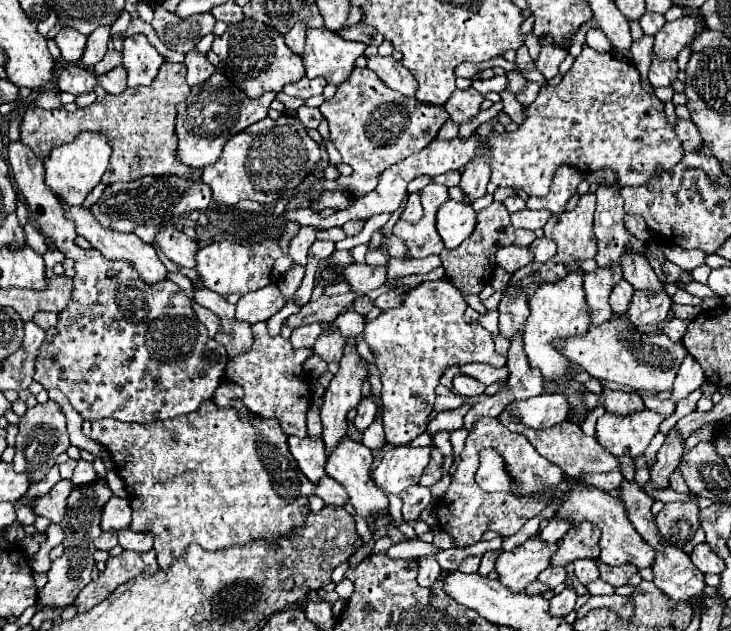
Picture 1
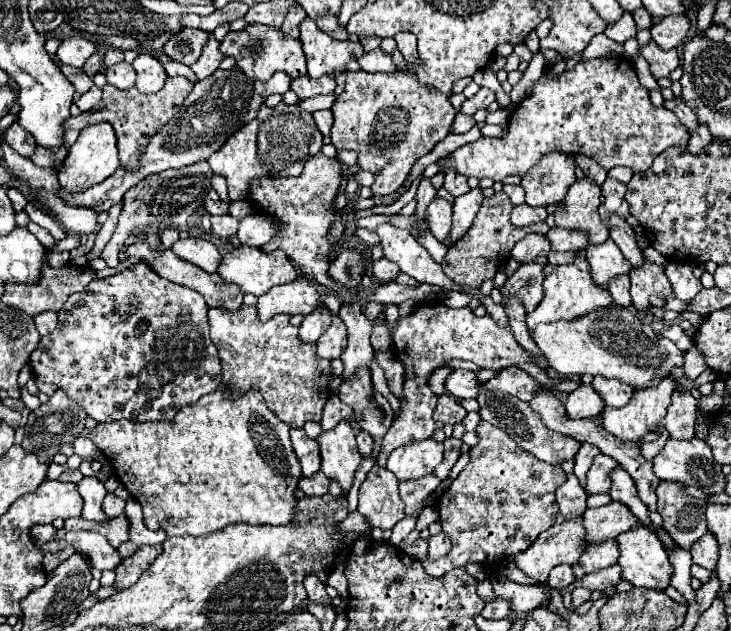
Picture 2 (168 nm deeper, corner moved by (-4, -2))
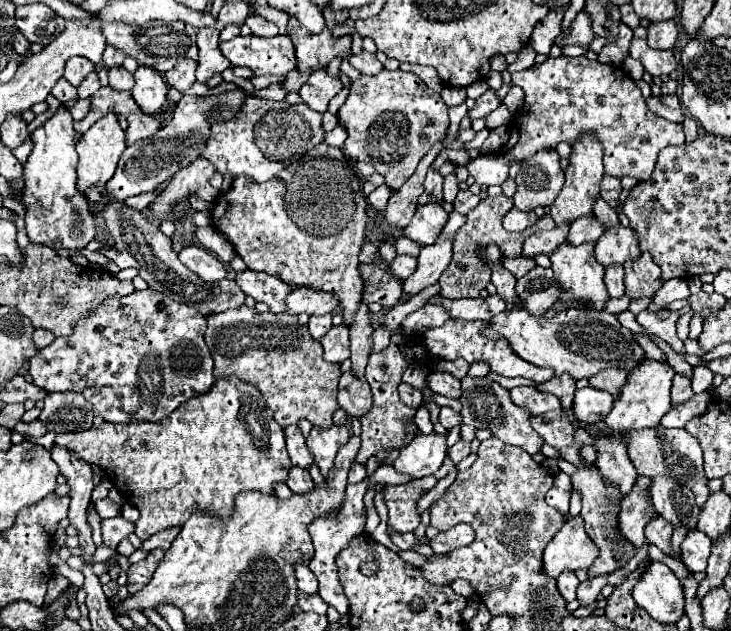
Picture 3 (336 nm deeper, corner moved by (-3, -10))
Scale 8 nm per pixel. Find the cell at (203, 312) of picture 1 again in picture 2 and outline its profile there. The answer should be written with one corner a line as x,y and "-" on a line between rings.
240,306
238,310
220,310
220,308
210,308
208,312
208,322
210,322
210,338
214,346
218,348
220,362
222,362
222,382
234,390
236,396
244,394
246,390
260,390
266,406
282,418
292,428
302,428
306,420
320,422
322,418
322,408
326,400
330,398
330,382
334,378
330,360
322,360
316,356
316,344
312,342
300,342
298,338
298,328
292,326
290,316
280,314
276,318
270,318
262,322
256,318
256,306

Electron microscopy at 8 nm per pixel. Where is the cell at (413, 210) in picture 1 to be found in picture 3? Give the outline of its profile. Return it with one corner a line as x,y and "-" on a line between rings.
429,170
427,178
425,178
425,194
431,194
433,198
443,198
441,194
441,184
443,184
443,176
437,170

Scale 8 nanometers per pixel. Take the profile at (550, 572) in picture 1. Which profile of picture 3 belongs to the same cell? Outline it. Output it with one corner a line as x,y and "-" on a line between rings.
561,572
561,574
557,576
557,588
559,588
561,596
563,596
567,602
575,600
575,590
577,590
577,586
579,586
579,580
577,580
575,572

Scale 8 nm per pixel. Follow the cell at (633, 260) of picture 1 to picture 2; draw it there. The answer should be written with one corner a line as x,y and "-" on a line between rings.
612,214
608,218
608,224
610,224
610,238
616,242
616,246
622,250
622,254
626,256
626,260
632,264
632,266
640,266
644,262
644,254
642,250
636,246
636,240
634,240
634,230
630,228
630,224
618,216
618,214

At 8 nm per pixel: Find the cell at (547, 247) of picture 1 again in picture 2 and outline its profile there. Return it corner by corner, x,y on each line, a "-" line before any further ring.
554,226
548,232
548,240
554,252
568,252
568,250
576,252
588,246
588,236
582,230
564,230
558,226

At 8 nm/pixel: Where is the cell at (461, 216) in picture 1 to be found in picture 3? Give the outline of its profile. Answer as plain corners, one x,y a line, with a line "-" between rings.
429,202
425,206
419,206
415,210
415,216
411,218
411,222
405,228
407,238
411,238
413,242
419,244
431,244
437,240
437,236
441,234
445,222
447,222
447,212
443,210
441,204
437,202

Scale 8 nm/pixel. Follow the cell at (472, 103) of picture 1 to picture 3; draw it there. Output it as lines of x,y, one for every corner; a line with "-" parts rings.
487,90
483,96
479,96
475,100
475,108
469,110
469,118
477,120
477,118
485,118
489,112
493,112
497,106
501,104
501,100
495,96
493,90

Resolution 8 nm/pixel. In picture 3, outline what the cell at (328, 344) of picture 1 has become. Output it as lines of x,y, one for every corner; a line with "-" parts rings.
343,324
333,326
321,338
321,346
323,346
323,358
327,362
341,364
345,358
349,358
349,328

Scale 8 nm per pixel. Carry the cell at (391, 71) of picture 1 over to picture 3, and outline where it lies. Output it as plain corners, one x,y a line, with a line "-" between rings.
365,50
359,54
353,54
349,58
349,62
353,68
357,68
361,74
367,74
367,76
375,76
383,70
383,64
377,60
377,56
371,52
365,52

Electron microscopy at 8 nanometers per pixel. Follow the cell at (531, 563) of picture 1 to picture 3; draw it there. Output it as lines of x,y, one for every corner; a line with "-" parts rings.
567,518
563,528
553,536
543,552
541,572
549,578
557,578
563,570
587,570
597,554
599,550
587,536
583,518

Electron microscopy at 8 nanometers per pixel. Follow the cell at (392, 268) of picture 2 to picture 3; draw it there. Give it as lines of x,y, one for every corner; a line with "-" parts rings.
397,256
397,258
389,264
389,270
393,272
395,278
405,280
407,276
411,276
411,274
415,272
415,262
417,262
417,258
413,258
413,256

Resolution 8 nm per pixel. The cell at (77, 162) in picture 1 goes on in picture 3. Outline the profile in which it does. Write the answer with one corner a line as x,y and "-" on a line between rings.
109,114
109,116
103,116
101,120
97,120
77,142
77,154
79,154
77,190
81,194
85,194
85,190
89,190
91,186
109,182
115,174
115,168
117,168
117,162
119,162
123,150
125,150
125,132
121,130
117,116

